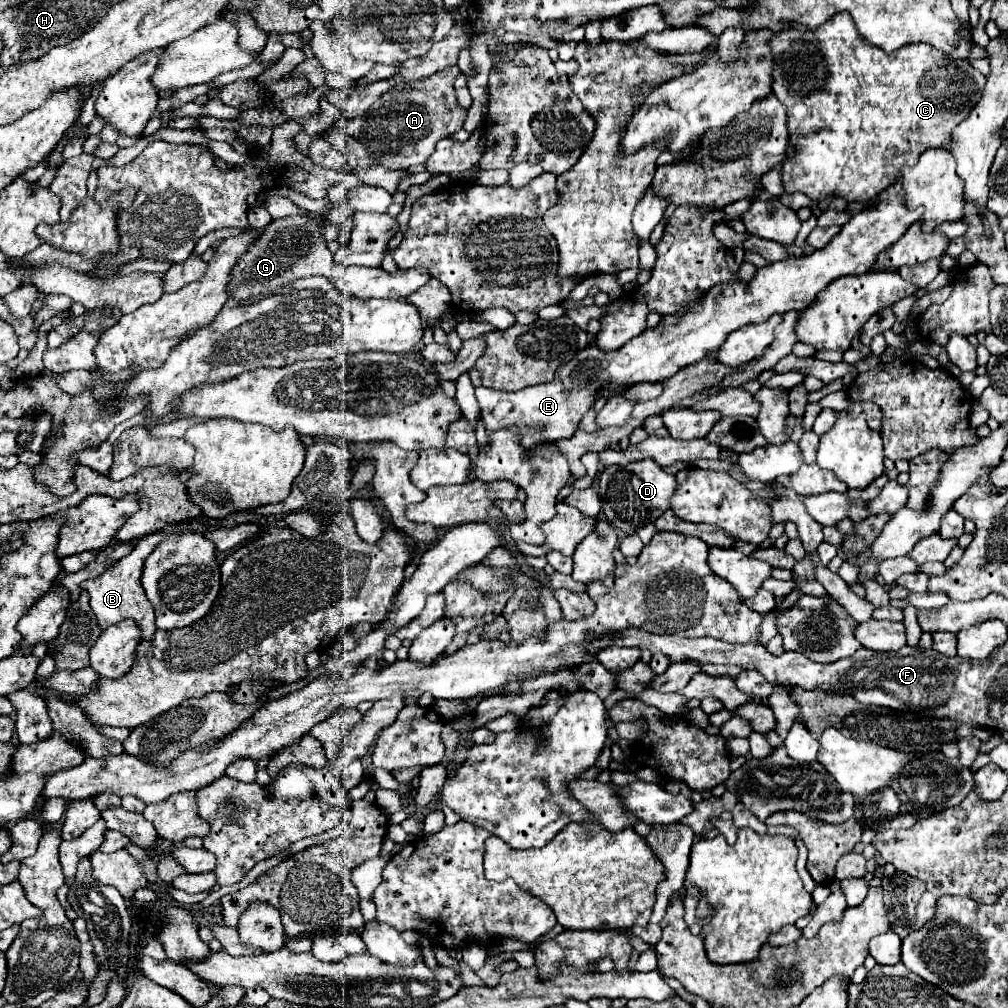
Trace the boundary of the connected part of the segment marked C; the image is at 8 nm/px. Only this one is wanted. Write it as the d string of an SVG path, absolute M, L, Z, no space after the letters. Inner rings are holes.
M836 13L824 25L820 25L818 29L804 31L804 29L794 29L792 27L792 29L786 29L782 33L776 33L770 39L770 51L774 55L772 91L780 99L780 103L784 103L786 109L788 109L790 139L788 139L786 159L784 159L784 165L782 165L784 189L786 189L786 193L802 191L810 199L816 199L816 201L822 201L830 193L838 193L848 203L868 203L868 201L872 201L878 193L882 193L886 187L890 187L892 183L898 181L898 173L904 165L914 165L914 161L918 161L920 153L924 153L928 147L944 147L948 143L950 129L954 129L954 125L958 125L958 121L962 121L962 117L966 117L966 113L970 113L970 109L974 107L974 101L978 101L978 93L982 93L982 85L986 83L984 75L980 71L976 71L970 65L970 61L950 59L950 57L946 57L944 53L940 53L938 49L934 49L932 45L926 45L926 43L904 45L902 49L896 49L892 55L884 53L882 49L876 49L874 45L870 45L870 43L862 41L862 37L858 37L858 31L854 29L854 21L848 13Z

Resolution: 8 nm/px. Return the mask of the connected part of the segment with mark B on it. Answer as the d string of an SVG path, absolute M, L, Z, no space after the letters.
M182 523L173 527L166 527L164 533L156 533L150 537L144 537L136 543L136 547L132 549L130 555L122 557L120 561L116 561L110 569L106 569L102 575L98 575L96 579L88 579L82 583L82 589L86 589L90 593L90 607L98 619L100 629L108 629L110 625L116 625L124 619L132 619L140 631L142 631L142 639L152 639L152 635L156 633L156 625L154 625L154 609L152 605L146 601L146 595L142 593L142 585L140 585L140 573L142 573L142 565L144 559L150 555L150 551L158 545L158 541L164 541L170 534L181 534L185 531L197 531L204 533L205 529L198 523Z

